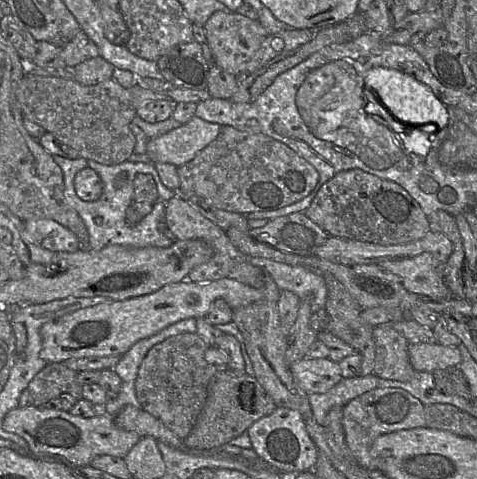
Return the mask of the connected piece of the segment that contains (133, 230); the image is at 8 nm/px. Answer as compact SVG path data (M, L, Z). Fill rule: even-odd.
M58 155L53 156L54 161L60 166L64 175L64 193L68 203L77 211L88 231L88 249L100 250L107 245L119 244L123 246L142 248L147 246L168 247L173 239L167 237L160 231L160 223L165 218L166 201L171 199L175 191L167 188L152 162L133 162L126 160L115 165L104 165L94 160L85 158L67 159ZM85 167L92 168L97 172L103 183L103 191L99 199L95 201L83 201L75 191L75 176ZM139 173L149 174L153 177L160 200L157 201L152 211L139 223L130 226L126 222L126 210L132 204L134 195L133 180Z

